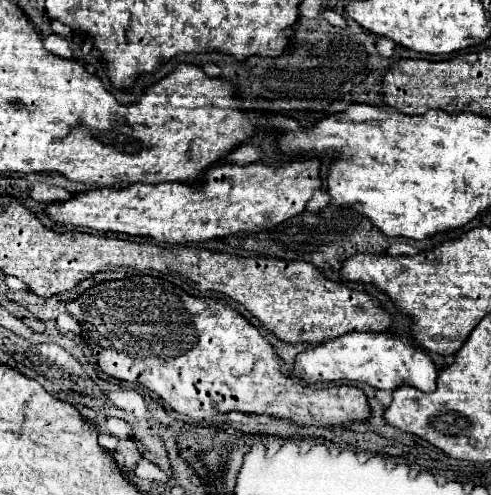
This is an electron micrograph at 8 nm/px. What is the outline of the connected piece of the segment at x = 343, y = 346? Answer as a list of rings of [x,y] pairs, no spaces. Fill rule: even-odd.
[[[354,331],[300,353],[294,363],[294,377],[306,385],[316,385],[320,381],[360,381],[374,389],[394,391],[402,385],[410,385],[424,393],[432,393],[436,389],[438,371],[430,355],[410,343],[392,339],[386,333]]]

